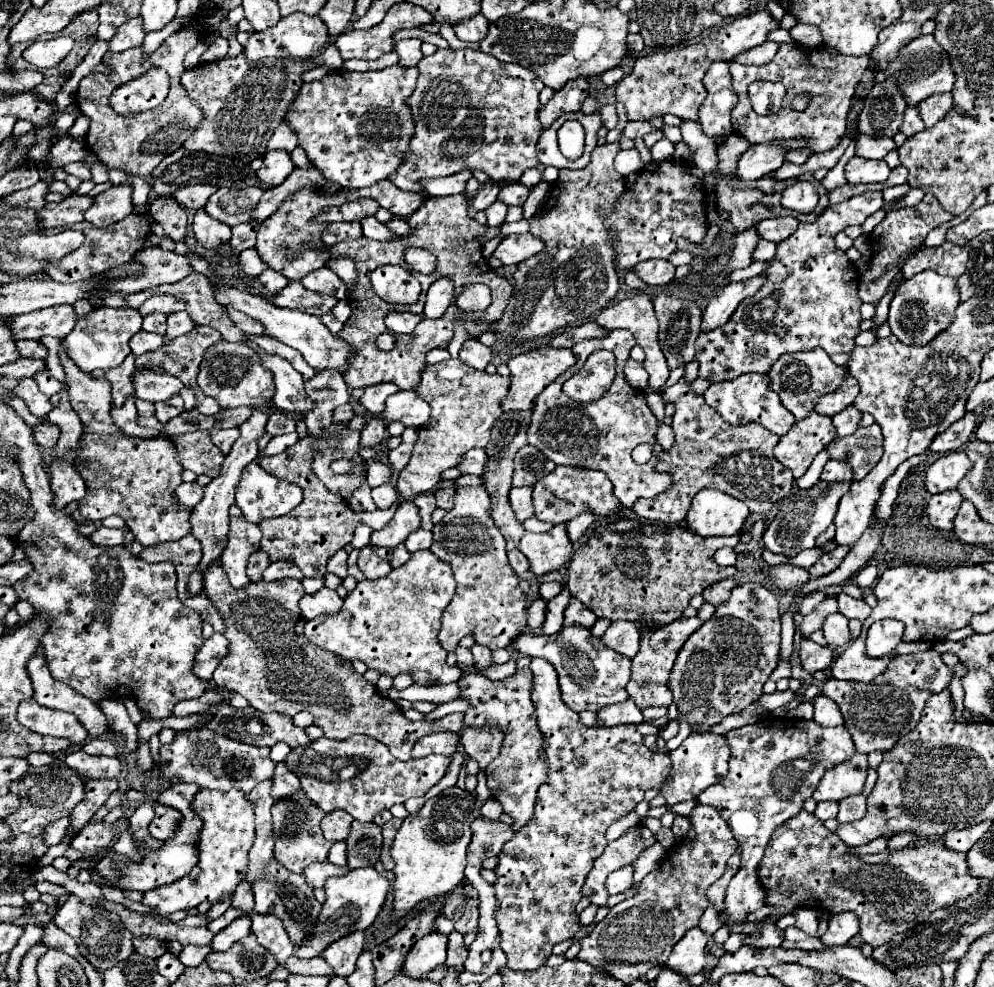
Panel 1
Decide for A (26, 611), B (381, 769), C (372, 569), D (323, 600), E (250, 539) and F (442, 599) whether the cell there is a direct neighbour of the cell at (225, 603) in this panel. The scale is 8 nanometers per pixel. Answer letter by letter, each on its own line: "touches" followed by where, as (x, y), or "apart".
A: apart
B: touches (373, 738)
C: apart
D: touches (300, 608)
E: touches (228, 578)
F: touches (321, 647)

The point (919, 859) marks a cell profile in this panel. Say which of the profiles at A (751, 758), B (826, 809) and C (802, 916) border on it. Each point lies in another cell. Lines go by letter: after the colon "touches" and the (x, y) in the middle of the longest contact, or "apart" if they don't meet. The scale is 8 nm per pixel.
A: touches (764, 852)
B: touches (816, 817)
C: touches (805, 906)

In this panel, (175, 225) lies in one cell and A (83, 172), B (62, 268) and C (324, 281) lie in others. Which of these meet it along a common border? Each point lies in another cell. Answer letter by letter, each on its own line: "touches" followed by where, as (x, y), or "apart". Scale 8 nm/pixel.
A: apart
B: touches (164, 230)
C: apart

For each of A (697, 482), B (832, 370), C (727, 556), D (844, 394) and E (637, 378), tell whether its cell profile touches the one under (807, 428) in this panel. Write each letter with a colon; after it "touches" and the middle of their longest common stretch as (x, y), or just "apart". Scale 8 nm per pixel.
A: touches (781, 462)
B: touches (806, 416)
C: apart
D: touches (822, 414)
E: apart

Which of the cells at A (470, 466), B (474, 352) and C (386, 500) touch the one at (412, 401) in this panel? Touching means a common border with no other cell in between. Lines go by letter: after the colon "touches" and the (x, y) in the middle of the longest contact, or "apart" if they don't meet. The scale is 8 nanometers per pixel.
A: apart
B: apart
C: apart

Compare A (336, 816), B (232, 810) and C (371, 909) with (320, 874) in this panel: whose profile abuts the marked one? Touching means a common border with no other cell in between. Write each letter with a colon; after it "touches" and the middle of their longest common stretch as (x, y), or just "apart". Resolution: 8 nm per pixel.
A: apart
B: apart
C: touches (332, 876)

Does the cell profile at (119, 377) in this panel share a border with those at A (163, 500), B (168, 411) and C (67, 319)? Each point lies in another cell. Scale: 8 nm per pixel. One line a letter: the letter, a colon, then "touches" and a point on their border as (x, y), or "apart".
A: touches (107, 382)
B: apart
C: apart

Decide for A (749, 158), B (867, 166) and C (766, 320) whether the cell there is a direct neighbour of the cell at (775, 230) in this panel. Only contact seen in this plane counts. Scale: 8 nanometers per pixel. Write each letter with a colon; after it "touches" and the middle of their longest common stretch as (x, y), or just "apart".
A: apart
B: apart
C: touches (790, 234)

